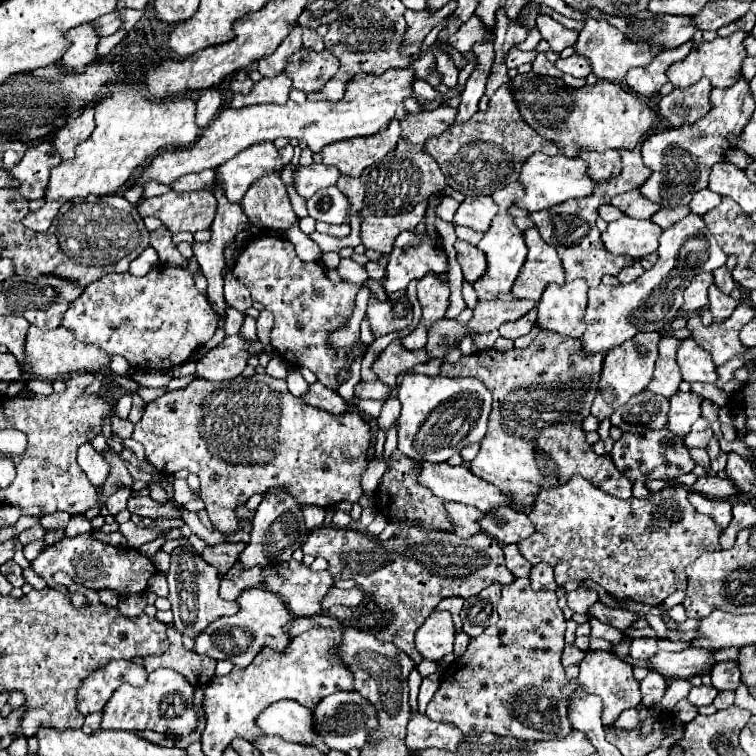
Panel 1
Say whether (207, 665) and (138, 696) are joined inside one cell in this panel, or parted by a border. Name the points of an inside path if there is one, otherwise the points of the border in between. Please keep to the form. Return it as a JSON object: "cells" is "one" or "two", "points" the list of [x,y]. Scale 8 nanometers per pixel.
{"cells":"two","points":[[149,674],[152,671],[156,671],[156,669],[173,669],[180,673],[180,675],[183,675],[186,681],[195,688]]}

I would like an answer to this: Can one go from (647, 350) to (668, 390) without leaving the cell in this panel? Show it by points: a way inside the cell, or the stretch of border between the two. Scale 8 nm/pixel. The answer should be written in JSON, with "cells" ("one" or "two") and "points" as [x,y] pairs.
{"cells":"two","points":[[647,390],[647,386],[653,379],[655,364],[659,355],[658,343],[660,342],[661,337]]}

